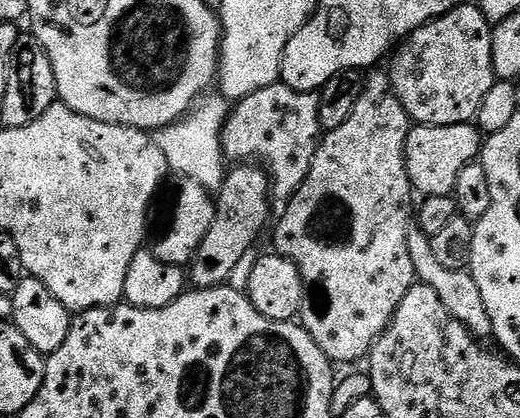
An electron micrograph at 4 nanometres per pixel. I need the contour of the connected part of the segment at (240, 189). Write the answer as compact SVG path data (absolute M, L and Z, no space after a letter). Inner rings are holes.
M248 161L243 165L233 166L225 174L224 183L215 200L214 221L192 256L190 283L193 288L223 287L231 280L228 278L247 257L248 250L255 245L256 238L263 233L264 226L268 223L268 203L270 204L270 184L268 173L263 167Z

